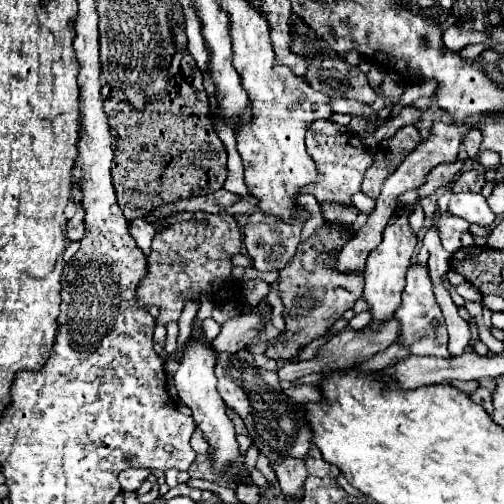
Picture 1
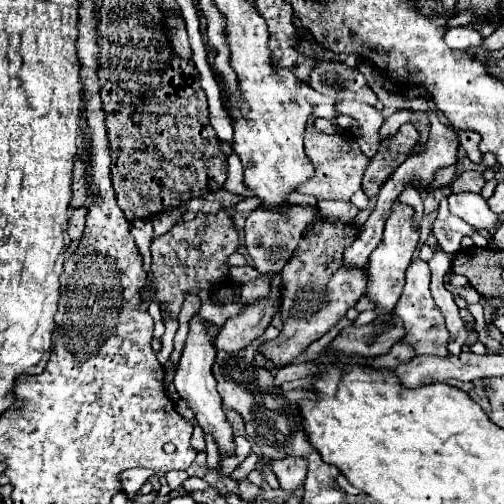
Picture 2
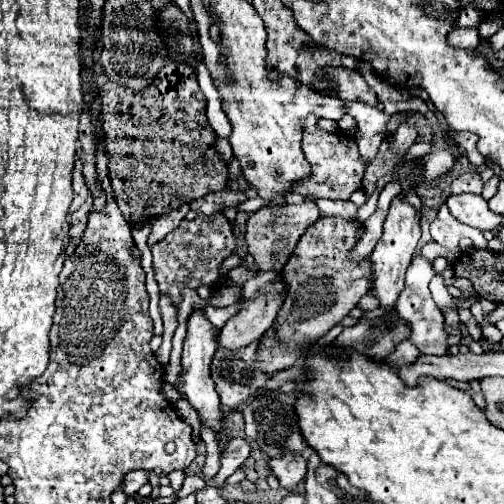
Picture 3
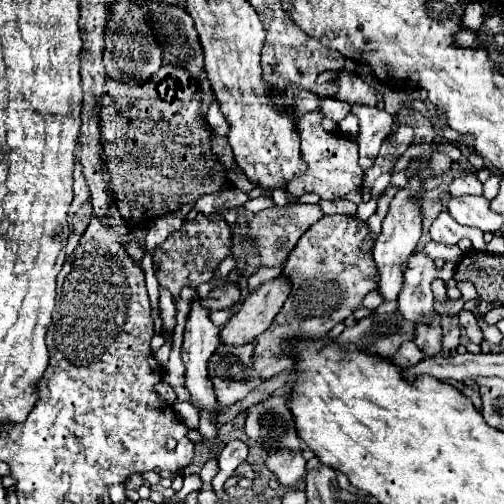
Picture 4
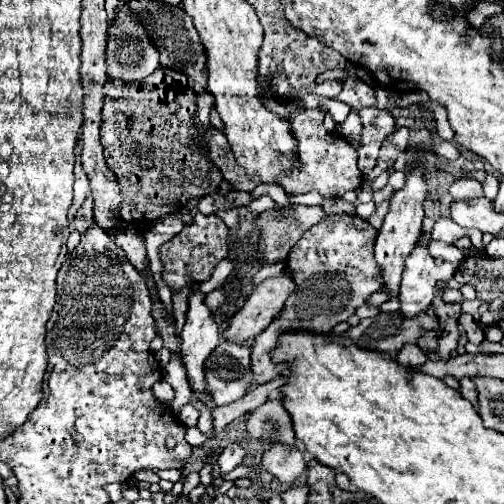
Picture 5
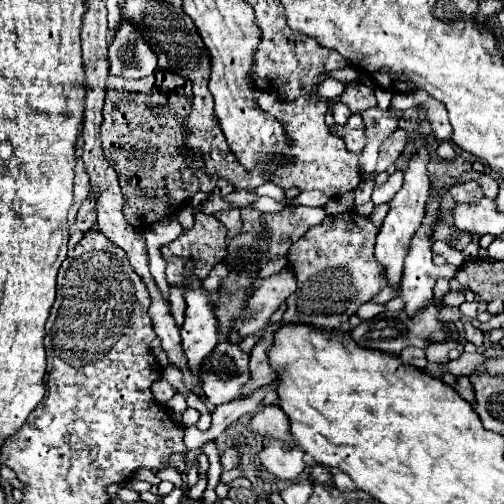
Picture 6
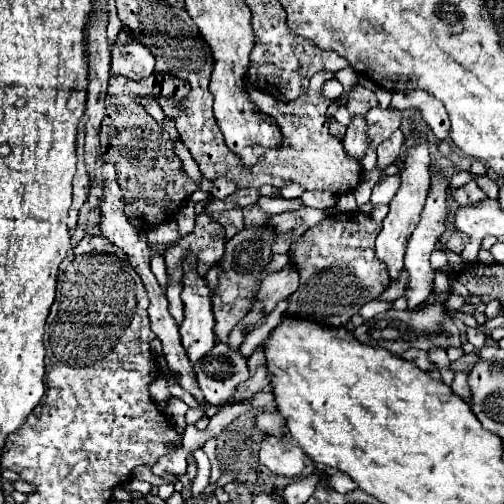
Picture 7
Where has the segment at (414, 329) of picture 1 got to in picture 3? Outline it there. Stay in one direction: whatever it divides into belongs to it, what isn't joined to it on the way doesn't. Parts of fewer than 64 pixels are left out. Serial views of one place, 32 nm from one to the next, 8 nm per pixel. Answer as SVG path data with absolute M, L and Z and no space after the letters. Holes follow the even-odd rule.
M414 256L412 264L406 270L406 286L398 296L396 302L396 312L412 326L412 334L410 340L416 344L416 348L422 354L436 354L442 356L446 354L446 332L444 332L444 316L442 312L436 308L436 302L432 300L432 294L428 290L428 284L432 280L432 276L436 276L436 272L432 270L432 262L426 260L424 256Z

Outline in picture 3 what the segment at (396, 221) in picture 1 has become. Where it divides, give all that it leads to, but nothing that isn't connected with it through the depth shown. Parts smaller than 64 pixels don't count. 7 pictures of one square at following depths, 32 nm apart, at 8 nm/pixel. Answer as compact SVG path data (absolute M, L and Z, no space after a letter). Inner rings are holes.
M402 190L390 204L390 212L384 220L384 232L380 238L380 244L376 244L370 260L374 264L374 286L372 292L378 296L382 306L392 306L398 300L398 294L404 288L404 272L416 252L416 244L420 240L420 216L418 210L404 202L406 192Z

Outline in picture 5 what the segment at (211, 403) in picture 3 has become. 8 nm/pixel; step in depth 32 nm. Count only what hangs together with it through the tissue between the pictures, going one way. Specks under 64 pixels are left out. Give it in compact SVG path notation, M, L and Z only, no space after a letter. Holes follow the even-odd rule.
M200 284L190 286L192 294L188 296L188 312L186 312L186 324L182 328L182 356L184 366L190 378L192 392L202 400L210 402L204 382L204 360L210 356L212 348L220 344L218 330L210 308L204 304L206 294L200 292Z

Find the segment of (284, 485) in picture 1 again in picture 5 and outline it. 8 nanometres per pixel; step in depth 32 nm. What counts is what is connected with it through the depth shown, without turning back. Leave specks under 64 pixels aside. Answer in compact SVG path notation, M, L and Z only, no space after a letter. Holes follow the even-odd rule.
M272 444L270 448L266 448L264 454L262 454L262 466L264 466L270 474L274 474L280 482L284 482L284 484L294 484L294 482L302 476L302 472L306 470L306 462L304 462L304 458L302 458L302 450L298 450L298 448L288 448L286 444Z

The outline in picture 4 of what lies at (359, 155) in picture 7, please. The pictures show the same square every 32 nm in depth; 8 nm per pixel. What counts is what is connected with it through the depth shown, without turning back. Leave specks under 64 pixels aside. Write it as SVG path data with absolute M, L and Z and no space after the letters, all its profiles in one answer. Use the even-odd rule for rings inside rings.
M348 114L348 116L338 124L338 128L340 128L340 132L342 132L342 134L346 134L346 136L348 136L348 138L352 138L352 140L356 140L358 130L360 130L358 120L356 120L356 116L354 116L354 114Z

